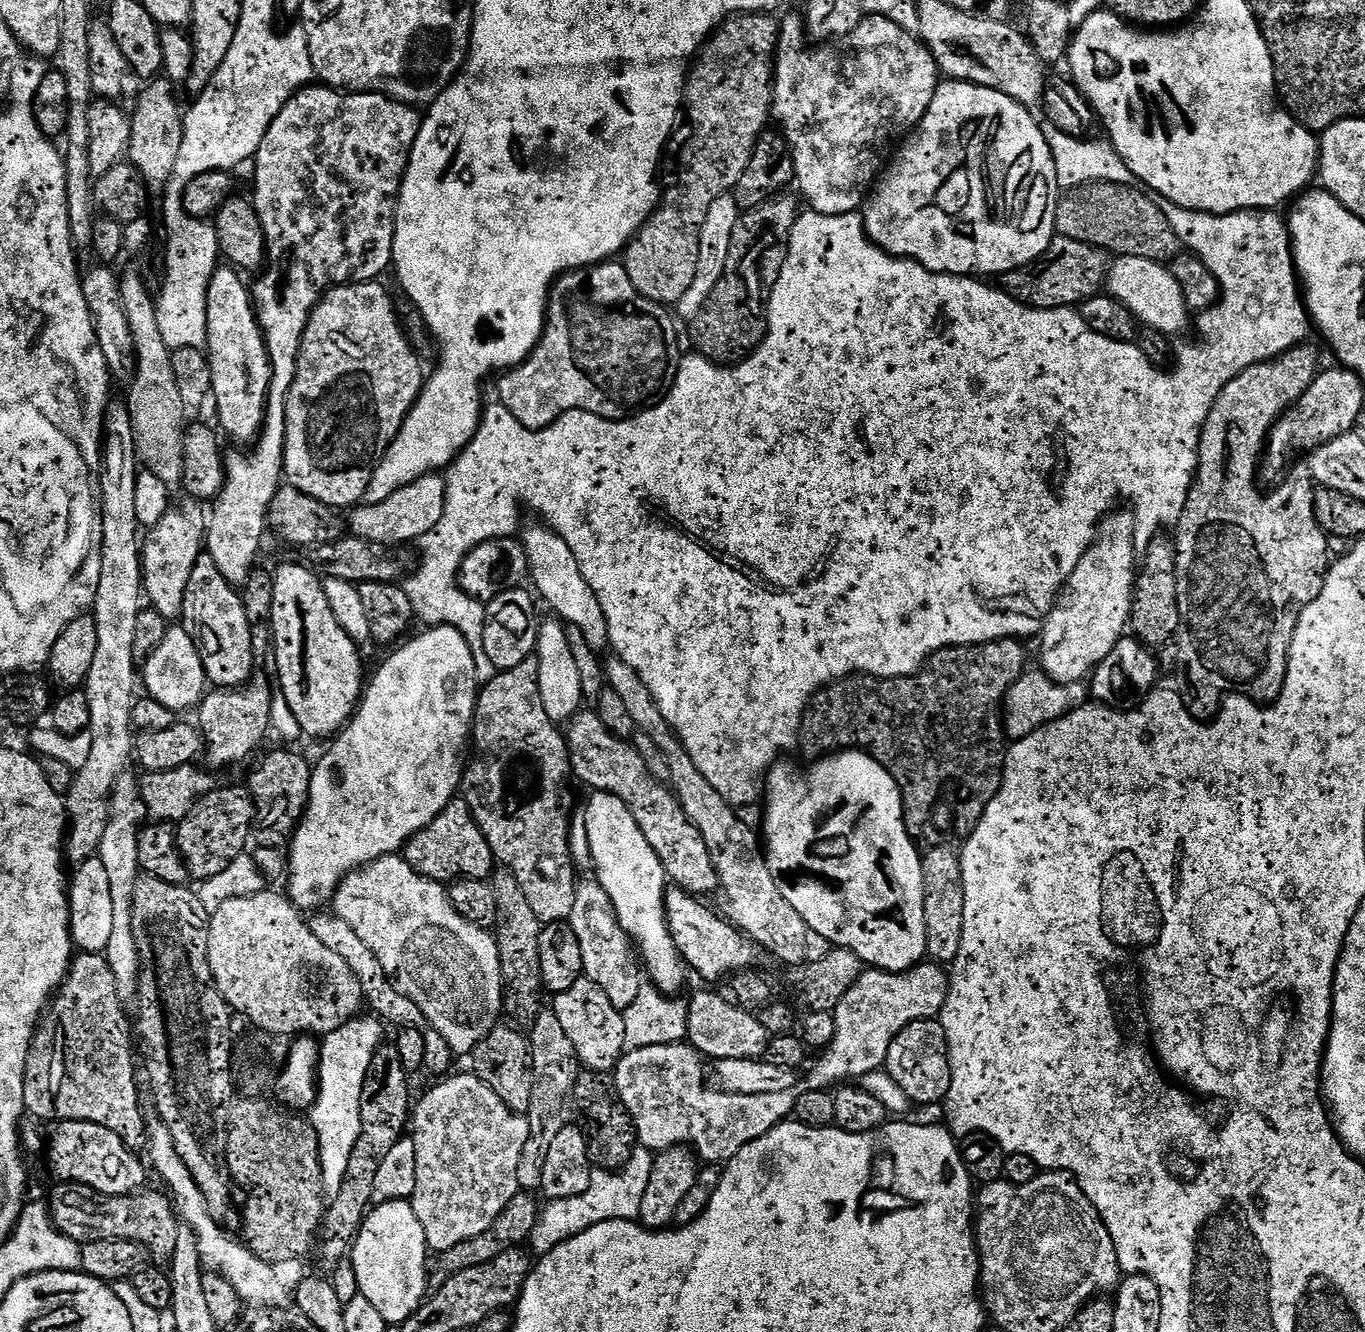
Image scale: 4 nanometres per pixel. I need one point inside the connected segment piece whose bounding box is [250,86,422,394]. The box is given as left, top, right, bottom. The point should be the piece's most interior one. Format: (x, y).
(328, 170)

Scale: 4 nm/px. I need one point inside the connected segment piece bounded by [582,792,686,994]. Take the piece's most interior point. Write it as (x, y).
(632, 876)

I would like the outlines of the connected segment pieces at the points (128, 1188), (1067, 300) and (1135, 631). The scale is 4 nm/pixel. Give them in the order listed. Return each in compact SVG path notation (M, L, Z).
M64 1122L59 1125L60 1128L56 1133L53 1134L52 1137L48 1140L48 1160L52 1163L52 1172L57 1176L57 1181L66 1183L66 1184L79 1184L85 1188L91 1190L93 1194L99 1194L102 1196L110 1197L110 1196L130 1196L141 1191L140 1188L144 1184L144 1168L146 1172L146 1164L143 1160L140 1161L138 1157L134 1156L121 1142L121 1137L117 1133L113 1133L109 1130L109 1128L103 1128L102 1126L98 1126L97 1124L78 1124L75 1122Z
M1053 235L1048 249L1037 260L1003 273L1002 291L1027 308L1072 308L1101 291L1102 277L1109 263L1109 257L1099 248L1074 242L1074 238Z
M1156 540L1143 552L1132 587L1131 606L1126 627L1129 637L1147 647L1158 646L1173 637L1174 627L1179 625L1177 612L1176 561L1173 545L1168 541Z

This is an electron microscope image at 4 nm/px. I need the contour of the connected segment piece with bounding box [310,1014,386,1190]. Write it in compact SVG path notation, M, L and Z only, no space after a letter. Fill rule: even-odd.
M357 1015L342 1024L338 1030L323 1037L318 1048L318 1091L316 1102L310 1109L310 1123L316 1132L320 1147L320 1173L323 1176L323 1183L332 1190L342 1182L346 1174L346 1162L350 1162L350 1154L356 1149L356 1139L360 1133L360 1099L364 1089L366 1070L370 1066L376 1049L385 1043L385 1025L375 1015L364 1015Z

